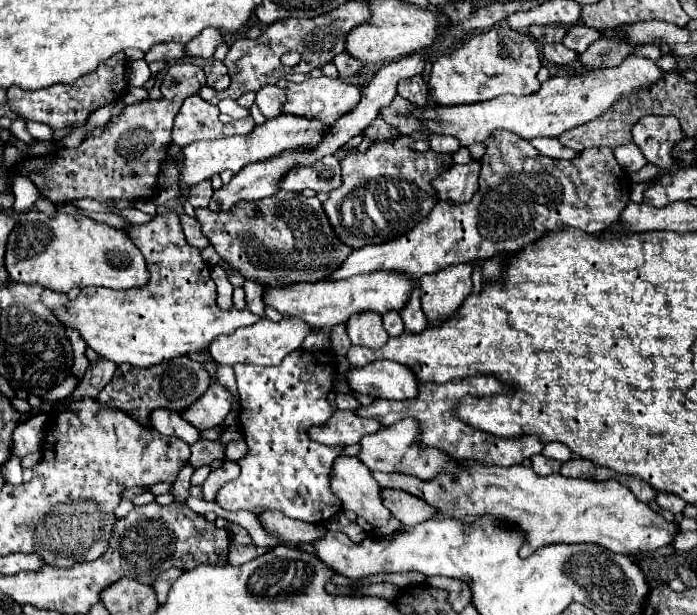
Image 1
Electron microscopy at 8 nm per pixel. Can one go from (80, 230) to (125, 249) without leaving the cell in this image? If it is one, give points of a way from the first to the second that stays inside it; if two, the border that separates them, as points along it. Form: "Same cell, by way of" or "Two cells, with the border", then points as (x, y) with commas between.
Same cell, by way of (96, 245)

